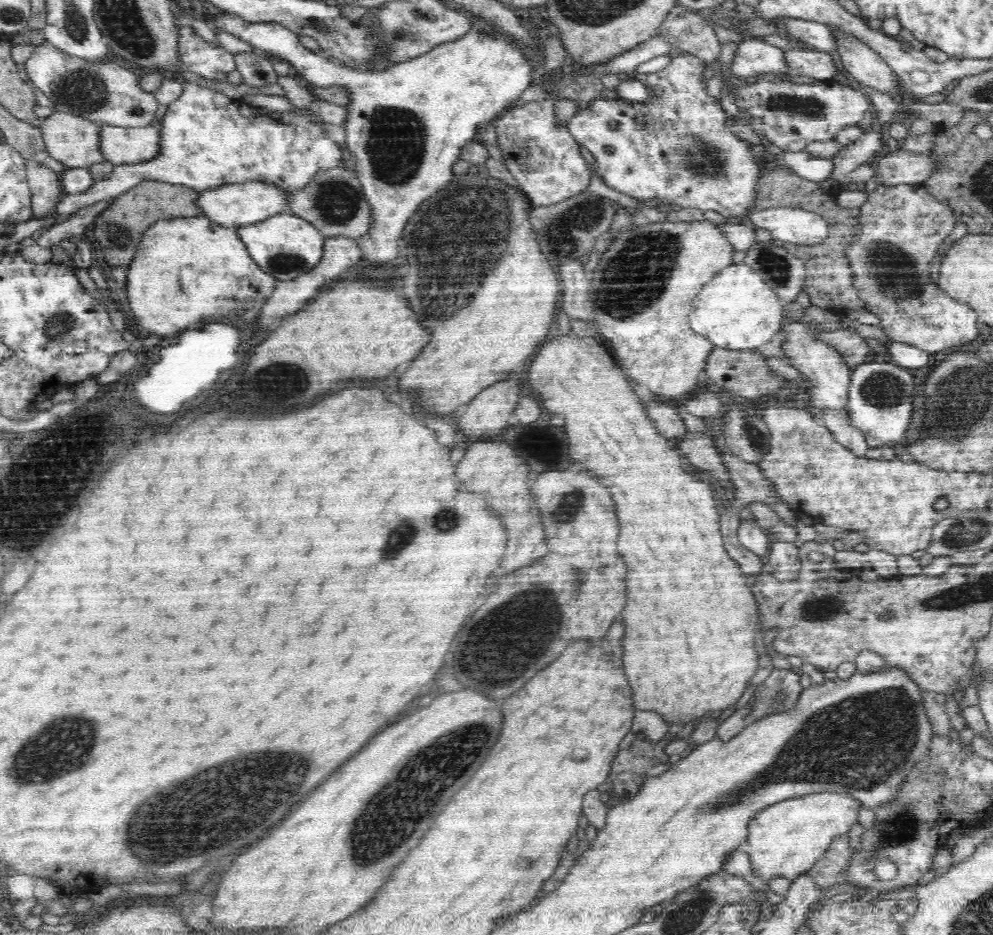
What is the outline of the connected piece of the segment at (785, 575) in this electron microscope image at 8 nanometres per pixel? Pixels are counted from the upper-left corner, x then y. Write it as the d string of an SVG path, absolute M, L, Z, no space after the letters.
M768 536L770 551L765 557L765 563L770 573L777 580L795 580L800 574L799 548L792 542L782 541Z

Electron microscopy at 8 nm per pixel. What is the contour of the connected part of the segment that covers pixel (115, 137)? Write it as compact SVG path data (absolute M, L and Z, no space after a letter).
M157 124L144 128L104 125L100 133L100 151L104 160L115 165L152 160L160 153L160 133Z

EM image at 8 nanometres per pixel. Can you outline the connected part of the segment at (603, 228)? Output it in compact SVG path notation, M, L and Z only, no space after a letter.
M584 192L575 194L562 202L551 204L550 206L532 206L529 221L542 254L557 267L564 261L582 259L583 256L592 254L596 238L610 230L610 224L614 220L617 208L618 205L611 199L604 198L595 193Z

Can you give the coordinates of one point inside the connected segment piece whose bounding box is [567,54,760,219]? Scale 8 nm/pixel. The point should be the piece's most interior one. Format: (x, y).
(678, 145)

